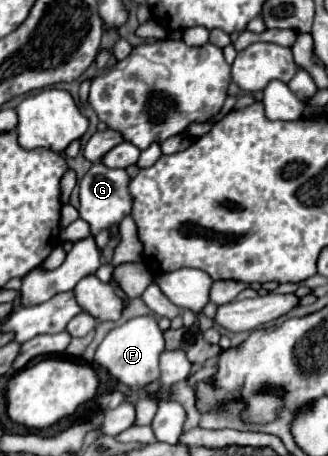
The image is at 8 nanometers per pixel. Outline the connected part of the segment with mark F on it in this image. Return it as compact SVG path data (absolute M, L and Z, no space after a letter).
M144 315L144 317L134 317L118 327L114 327L104 341L98 345L94 363L106 367L110 375L124 385L130 385L134 389L142 389L146 383L156 381L160 377L158 371L158 357L164 351L164 337L162 331L158 329L156 317L154 315Z

